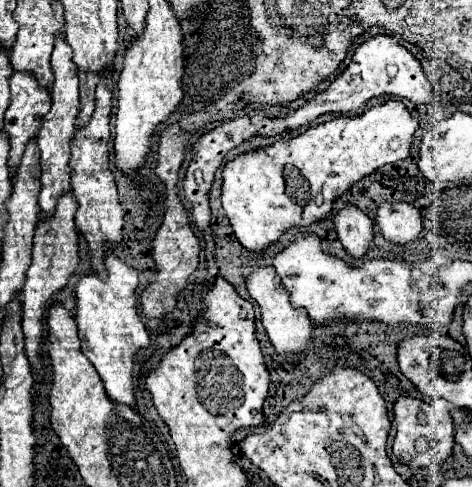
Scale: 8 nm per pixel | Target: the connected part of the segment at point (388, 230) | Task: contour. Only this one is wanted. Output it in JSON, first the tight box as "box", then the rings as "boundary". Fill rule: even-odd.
{"box":[376,202,422,244],"boundary":[[[380,202],[376,210],[376,224],[382,236],[394,244],[406,244],[418,238],[422,230],[420,212],[408,202]]]}

